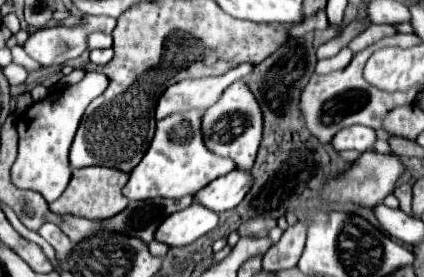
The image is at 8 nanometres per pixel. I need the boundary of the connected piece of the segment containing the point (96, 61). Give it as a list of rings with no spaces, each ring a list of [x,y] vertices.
[[[97,49],[97,51],[91,51],[91,63],[93,65],[105,65],[109,63],[113,57],[113,49]]]

